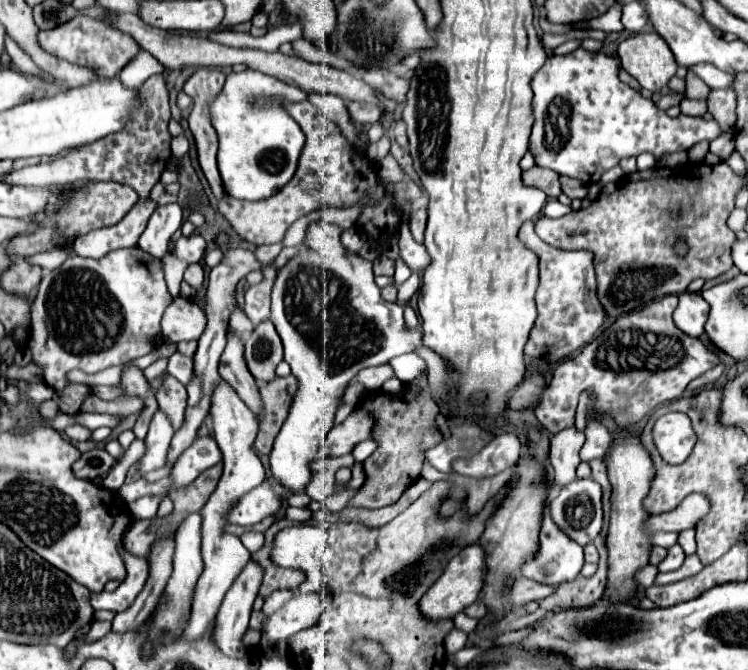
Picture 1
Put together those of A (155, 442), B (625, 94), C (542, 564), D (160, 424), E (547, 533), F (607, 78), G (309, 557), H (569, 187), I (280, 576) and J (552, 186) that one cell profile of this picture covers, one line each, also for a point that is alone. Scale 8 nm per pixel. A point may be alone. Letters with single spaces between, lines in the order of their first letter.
A D
B F
C E
G
H
I
J

